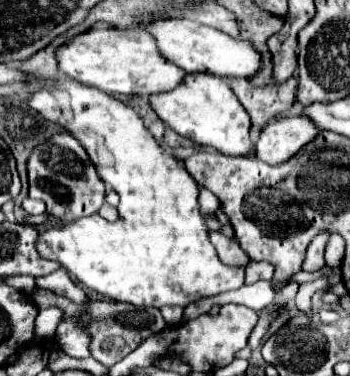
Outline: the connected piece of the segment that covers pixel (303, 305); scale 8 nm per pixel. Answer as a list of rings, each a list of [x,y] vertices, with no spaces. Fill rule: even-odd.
[[[316,279],[312,282],[301,284],[295,297],[295,305],[300,311],[311,311],[312,296],[319,290],[327,288],[327,279]]]

